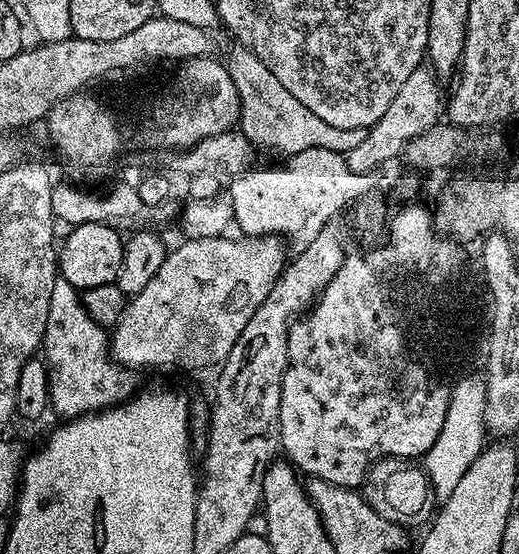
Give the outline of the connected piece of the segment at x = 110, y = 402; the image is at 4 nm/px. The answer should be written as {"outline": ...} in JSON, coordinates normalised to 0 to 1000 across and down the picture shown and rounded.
{"outline":[[[118,500],[104,505],[104,529],[96,532],[96,563],[89,563],[89,599],[81,626],[85,655],[92,659],[92,699],[96,700],[96,740],[123,758],[150,755],[158,747],[189,740],[214,740],[252,720],[264,709],[262,682],[252,666],[233,661],[216,644],[212,603],[166,563],[156,525]]]}

